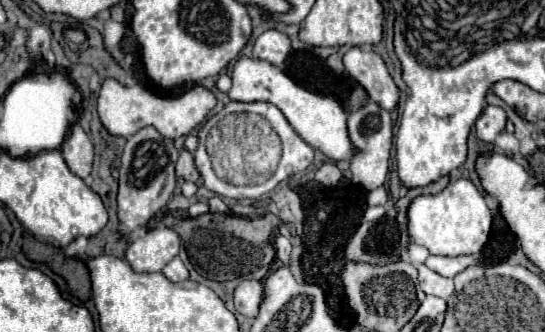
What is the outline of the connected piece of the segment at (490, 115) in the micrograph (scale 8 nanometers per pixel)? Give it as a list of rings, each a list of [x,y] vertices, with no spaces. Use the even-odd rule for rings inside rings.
[[[486,105],[476,119],[476,133],[482,141],[492,143],[506,125],[506,111],[496,105]]]

